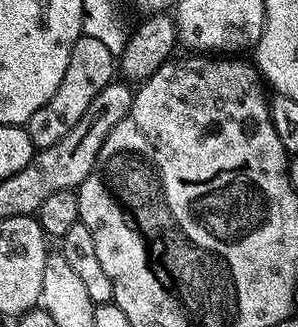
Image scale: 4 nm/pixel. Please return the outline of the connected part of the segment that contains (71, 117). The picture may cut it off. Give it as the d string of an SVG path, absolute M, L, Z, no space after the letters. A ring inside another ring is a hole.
M83 34L75 46L71 46L71 58L67 58L67 71L63 73L63 82L59 82L59 90L55 90L53 97L42 108L35 110L35 114L31 114L27 131L34 149L55 146L55 142L59 142L59 138L63 138L83 118L95 96L114 80L115 57L111 50L107 50L103 42Z

